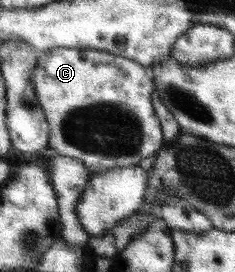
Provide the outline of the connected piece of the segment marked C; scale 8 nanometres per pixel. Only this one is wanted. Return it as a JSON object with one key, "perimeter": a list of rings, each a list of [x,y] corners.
{"perimeter":[[[54,48],[46,51],[36,64],[31,84],[50,126],[48,145],[56,149],[56,154],[84,161],[92,174],[138,165],[144,158],[155,156],[162,148],[163,128],[160,128],[150,104],[150,78],[139,62],[97,49]]]}

